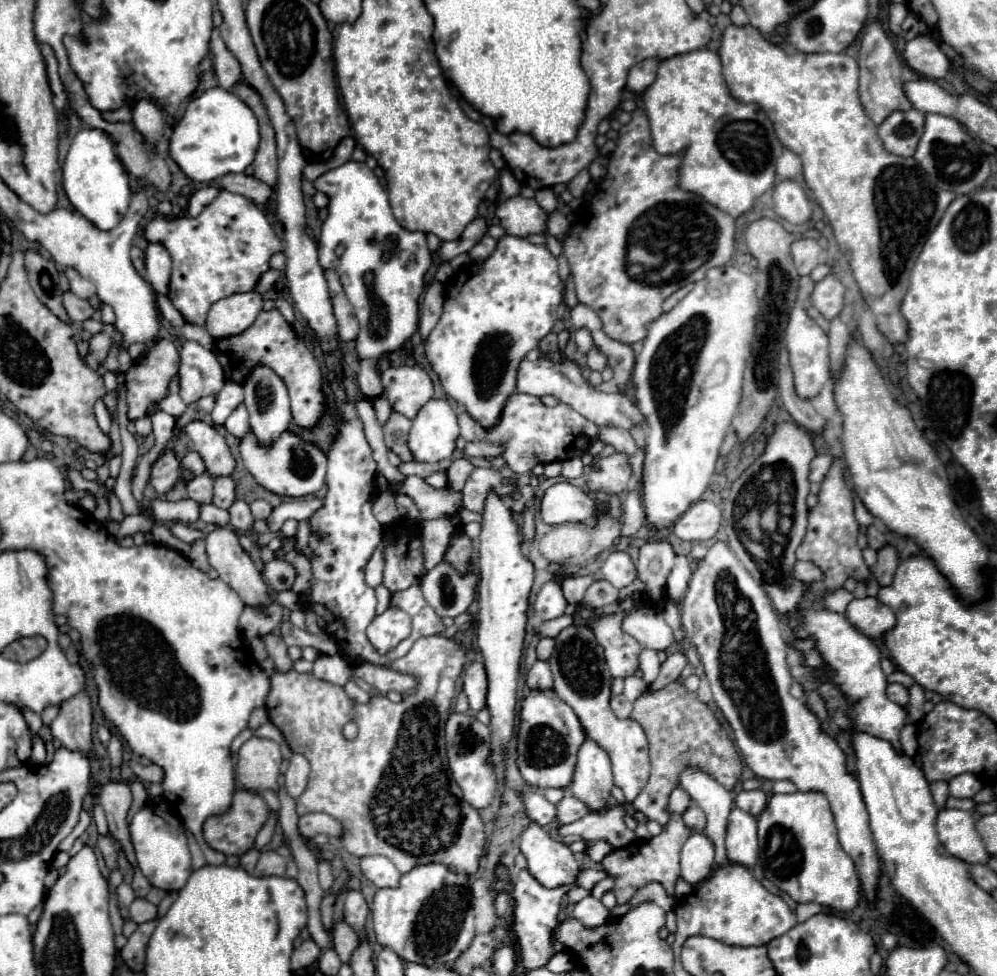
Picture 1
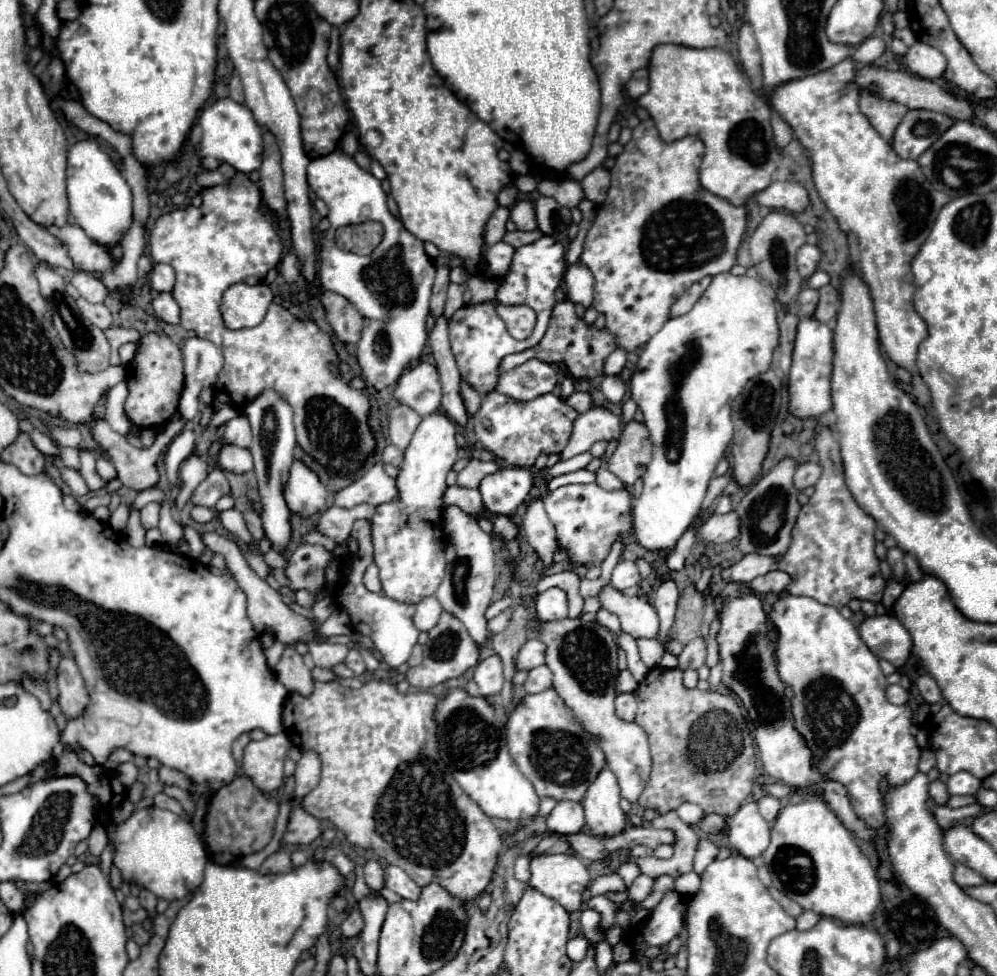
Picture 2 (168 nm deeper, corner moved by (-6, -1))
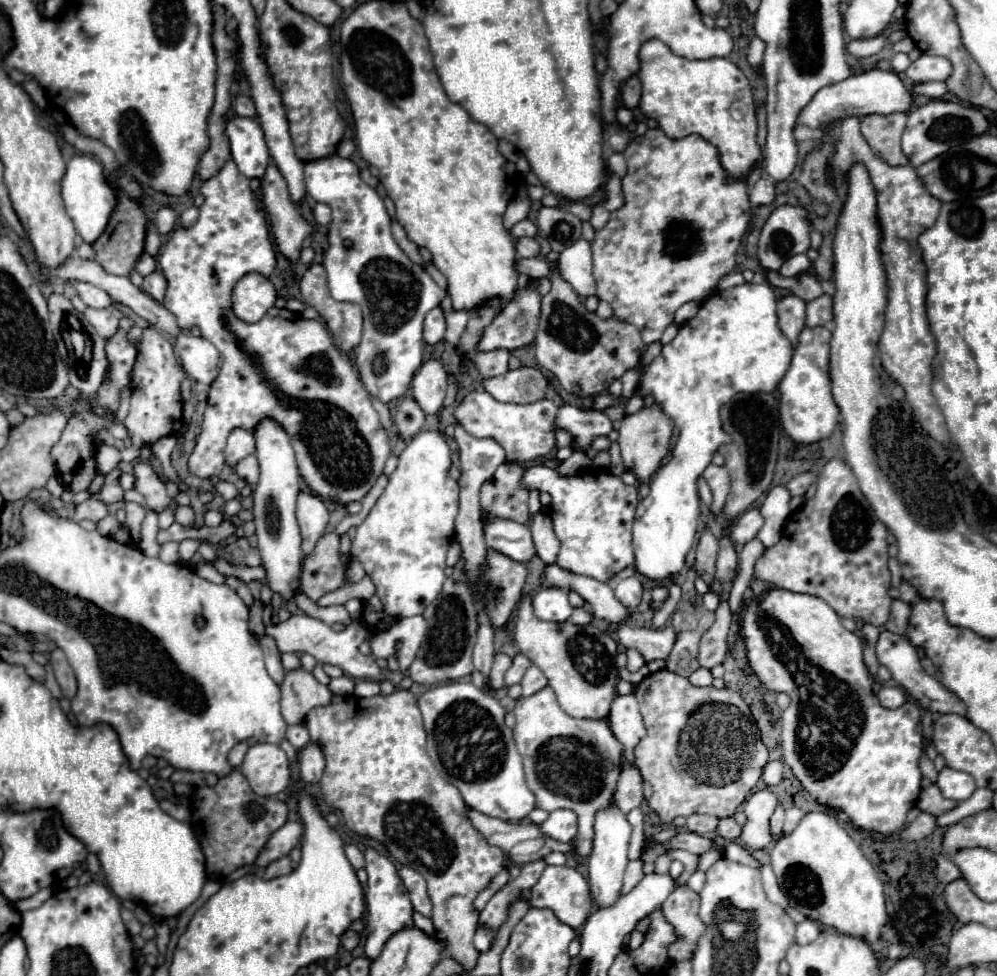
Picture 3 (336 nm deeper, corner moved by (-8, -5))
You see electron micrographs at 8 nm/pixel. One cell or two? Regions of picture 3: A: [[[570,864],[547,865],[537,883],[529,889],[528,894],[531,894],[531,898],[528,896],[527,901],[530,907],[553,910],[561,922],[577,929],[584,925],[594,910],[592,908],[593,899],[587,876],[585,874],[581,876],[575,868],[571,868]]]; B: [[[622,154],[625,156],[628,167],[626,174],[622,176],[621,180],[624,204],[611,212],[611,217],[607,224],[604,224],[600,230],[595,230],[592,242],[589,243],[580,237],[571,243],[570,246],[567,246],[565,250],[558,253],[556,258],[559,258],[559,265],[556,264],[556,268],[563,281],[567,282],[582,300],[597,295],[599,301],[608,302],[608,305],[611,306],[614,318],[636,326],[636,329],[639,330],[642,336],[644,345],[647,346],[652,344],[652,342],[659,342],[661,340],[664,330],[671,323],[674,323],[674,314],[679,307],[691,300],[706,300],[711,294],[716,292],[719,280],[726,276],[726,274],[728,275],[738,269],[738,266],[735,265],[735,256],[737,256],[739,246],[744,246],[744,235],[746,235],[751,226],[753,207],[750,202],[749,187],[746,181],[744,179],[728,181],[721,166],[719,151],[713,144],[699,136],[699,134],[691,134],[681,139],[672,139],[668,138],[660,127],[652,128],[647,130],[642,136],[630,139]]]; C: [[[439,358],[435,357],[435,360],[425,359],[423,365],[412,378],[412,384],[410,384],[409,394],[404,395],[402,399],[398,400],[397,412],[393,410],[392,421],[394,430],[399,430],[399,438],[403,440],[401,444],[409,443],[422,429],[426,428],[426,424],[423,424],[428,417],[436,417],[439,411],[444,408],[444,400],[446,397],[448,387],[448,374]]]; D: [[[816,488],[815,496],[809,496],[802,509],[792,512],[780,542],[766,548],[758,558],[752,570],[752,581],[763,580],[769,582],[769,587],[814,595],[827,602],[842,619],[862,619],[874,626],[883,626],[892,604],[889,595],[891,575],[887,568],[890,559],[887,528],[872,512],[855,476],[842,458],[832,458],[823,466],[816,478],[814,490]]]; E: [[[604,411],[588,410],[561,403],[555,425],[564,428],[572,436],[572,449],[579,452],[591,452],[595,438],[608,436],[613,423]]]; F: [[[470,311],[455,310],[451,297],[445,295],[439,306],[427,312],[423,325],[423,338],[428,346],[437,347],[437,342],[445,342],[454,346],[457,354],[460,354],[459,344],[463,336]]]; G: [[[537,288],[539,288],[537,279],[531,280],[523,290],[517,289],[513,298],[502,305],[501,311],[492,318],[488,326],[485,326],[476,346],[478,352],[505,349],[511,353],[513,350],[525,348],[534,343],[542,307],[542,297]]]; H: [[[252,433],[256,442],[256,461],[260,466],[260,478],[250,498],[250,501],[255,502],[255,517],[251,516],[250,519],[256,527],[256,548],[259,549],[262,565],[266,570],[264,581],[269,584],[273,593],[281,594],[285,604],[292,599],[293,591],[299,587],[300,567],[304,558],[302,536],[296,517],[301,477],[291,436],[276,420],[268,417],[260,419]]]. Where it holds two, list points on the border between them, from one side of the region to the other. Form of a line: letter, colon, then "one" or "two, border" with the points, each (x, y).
A: one
B: two, border (590, 243), (592, 276), (595, 282), (596, 294)
C: two, border (409, 393), (418, 407), (428, 416)
D: one
E: one
F: two, border (440, 304), (445, 320), (443, 341)
G: one
H: one

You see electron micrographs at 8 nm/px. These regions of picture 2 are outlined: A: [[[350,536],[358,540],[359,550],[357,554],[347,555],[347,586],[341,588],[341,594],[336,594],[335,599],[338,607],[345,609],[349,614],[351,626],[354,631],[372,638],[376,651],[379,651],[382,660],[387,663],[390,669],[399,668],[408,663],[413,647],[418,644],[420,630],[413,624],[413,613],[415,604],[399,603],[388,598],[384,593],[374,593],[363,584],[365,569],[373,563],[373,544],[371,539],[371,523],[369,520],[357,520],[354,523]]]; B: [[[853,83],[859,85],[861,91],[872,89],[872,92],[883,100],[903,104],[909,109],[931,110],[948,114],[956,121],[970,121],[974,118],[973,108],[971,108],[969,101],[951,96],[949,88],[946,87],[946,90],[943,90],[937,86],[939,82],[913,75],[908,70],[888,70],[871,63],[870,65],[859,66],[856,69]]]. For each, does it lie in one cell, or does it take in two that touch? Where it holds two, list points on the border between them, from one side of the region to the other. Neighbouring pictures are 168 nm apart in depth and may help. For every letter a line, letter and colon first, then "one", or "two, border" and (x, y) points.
A: one
B: one

